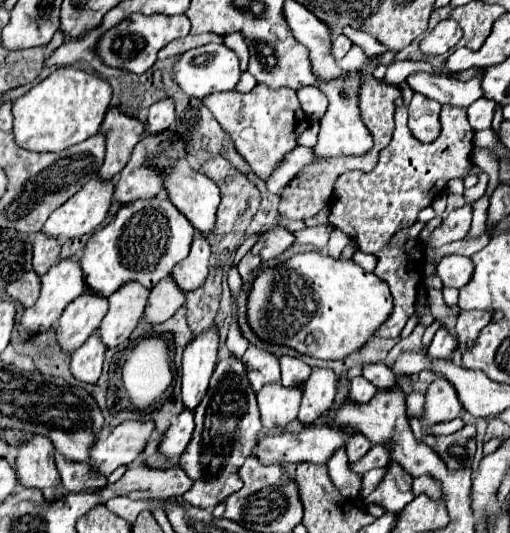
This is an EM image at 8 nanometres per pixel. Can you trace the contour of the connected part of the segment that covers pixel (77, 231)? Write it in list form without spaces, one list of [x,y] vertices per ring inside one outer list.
[[[92,179],[76,197],[60,205],[42,227],[42,233],[56,239],[74,239],[92,233],[108,215],[112,205],[112,181]]]

